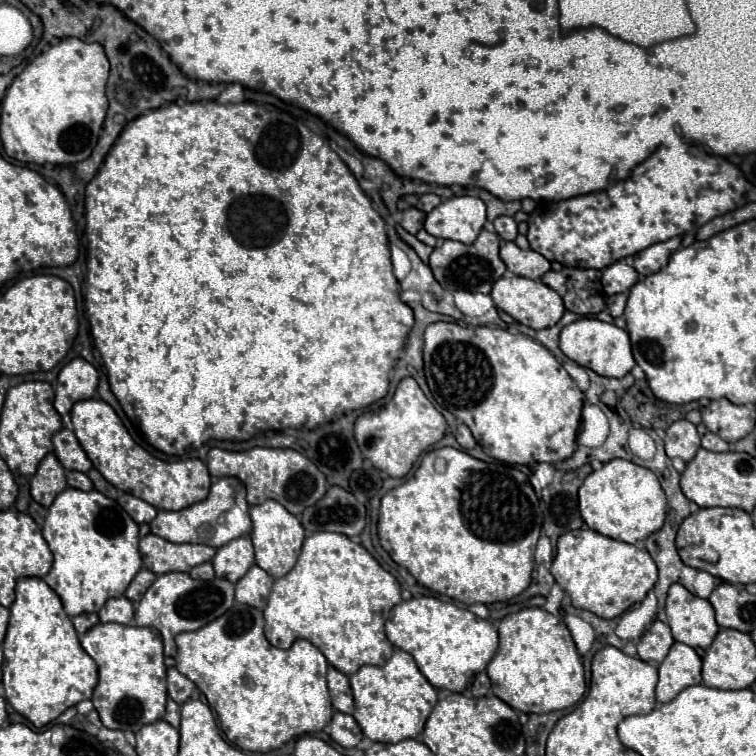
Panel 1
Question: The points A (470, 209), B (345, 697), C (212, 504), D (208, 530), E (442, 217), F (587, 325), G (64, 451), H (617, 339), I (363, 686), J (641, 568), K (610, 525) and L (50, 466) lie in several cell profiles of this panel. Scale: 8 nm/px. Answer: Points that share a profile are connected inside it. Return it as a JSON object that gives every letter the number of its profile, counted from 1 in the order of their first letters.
{"A":1,"B":2,"C":3,"D":3,"E":1,"F":4,"G":5,"H":4,"I":6,"J":7,"K":8,"L":9}

